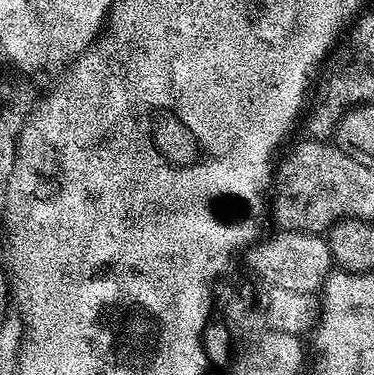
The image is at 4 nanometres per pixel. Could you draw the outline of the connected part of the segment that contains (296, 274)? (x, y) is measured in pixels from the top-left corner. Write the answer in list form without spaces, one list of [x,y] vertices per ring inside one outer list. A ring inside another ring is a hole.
[[[280,230],[265,242],[257,241],[249,245],[248,266],[267,285],[290,289],[291,292],[316,294],[324,285],[329,274],[333,273],[334,263],[327,241],[319,234],[303,230]],[[308,274],[312,274],[308,278]]]

